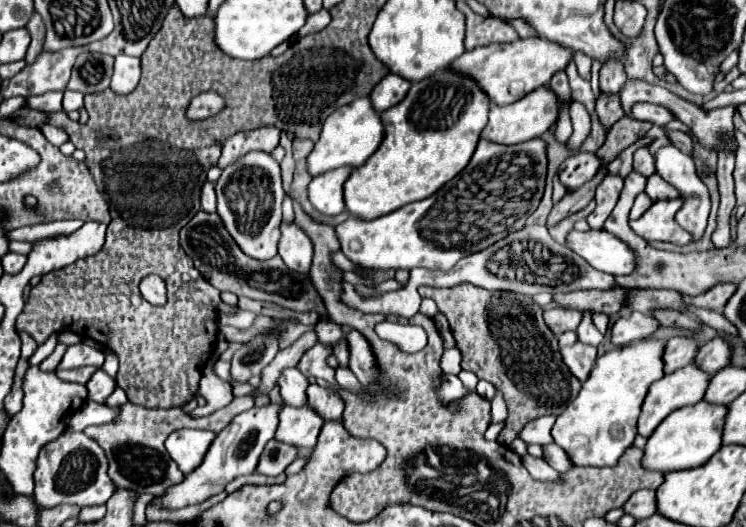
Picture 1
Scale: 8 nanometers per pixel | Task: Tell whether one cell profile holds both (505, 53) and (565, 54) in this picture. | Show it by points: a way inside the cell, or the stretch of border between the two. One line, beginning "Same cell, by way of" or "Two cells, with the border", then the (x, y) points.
Same cell, by way of (535, 54)

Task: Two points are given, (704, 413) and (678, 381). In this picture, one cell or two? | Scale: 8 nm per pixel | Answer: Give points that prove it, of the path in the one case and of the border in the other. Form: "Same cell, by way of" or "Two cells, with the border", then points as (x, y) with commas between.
Two cells, with the border (648, 439), (655, 431), (655, 428), (662, 424), (663, 420), (667, 419), (667, 416), (671, 415), (671, 412), (683, 406), (698, 404), (703, 399)

